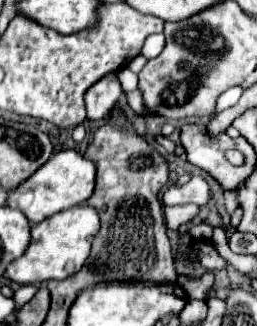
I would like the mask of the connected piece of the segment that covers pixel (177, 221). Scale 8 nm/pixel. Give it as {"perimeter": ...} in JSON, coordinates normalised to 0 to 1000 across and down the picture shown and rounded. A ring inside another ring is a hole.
{"perimeter":[[[724,626],[724,632],[646,632],[638,656],[646,656],[646,687],[661,706],[693,706],[708,687],[732,687],[755,663],[763,663],[763,638],[747,638],[755,626]]]}

